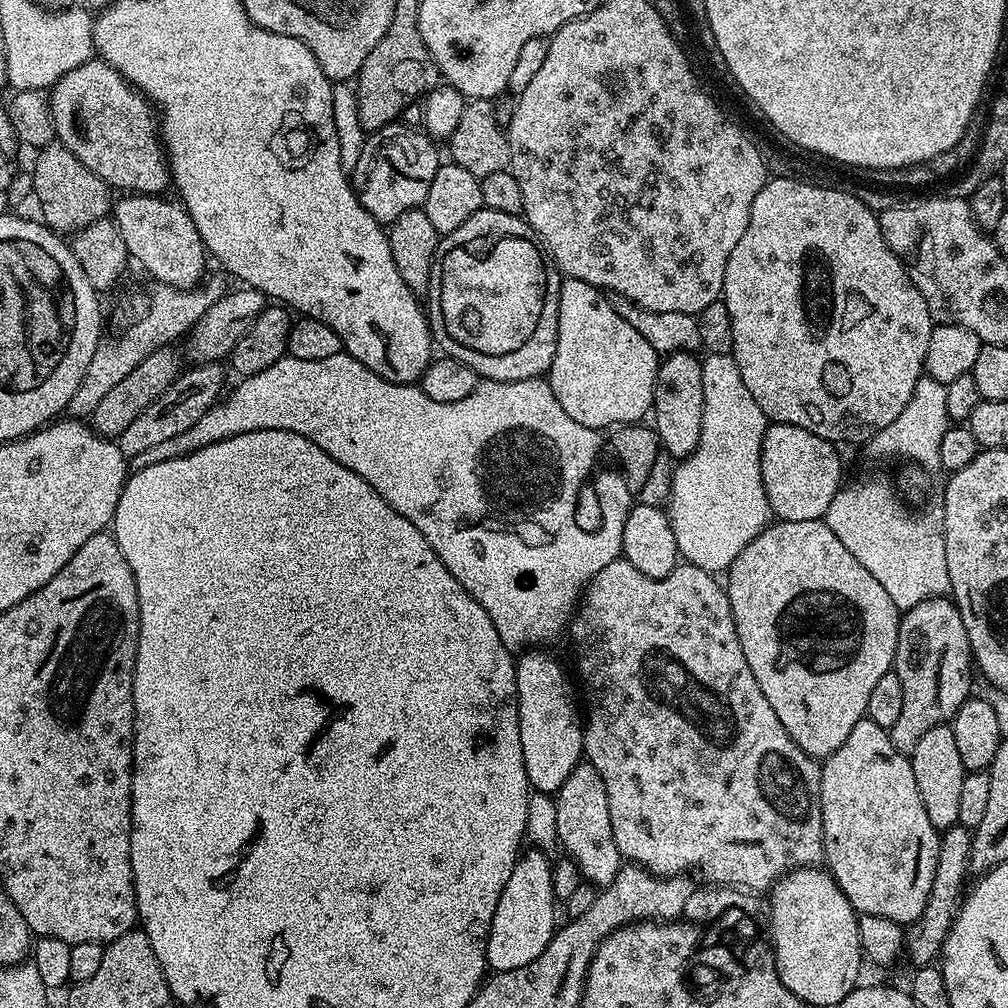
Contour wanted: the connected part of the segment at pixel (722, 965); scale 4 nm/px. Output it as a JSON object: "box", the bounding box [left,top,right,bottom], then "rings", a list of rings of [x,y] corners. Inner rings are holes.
{"box":[684,922,776,1004],"rings":[[[717,922],[701,932],[695,932],[692,935],[692,952],[684,956],[684,988],[688,988],[688,996],[692,996],[692,1000],[700,1000],[700,1004],[712,1004],[712,1000],[720,1000],[720,992],[724,992],[728,984],[744,980],[748,972],[756,972],[756,968],[764,968],[764,964],[776,964],[773,949],[767,943],[747,944],[744,941],[748,936],[744,928],[733,930],[732,936],[736,941],[727,948],[724,939],[728,932],[722,925]]]}

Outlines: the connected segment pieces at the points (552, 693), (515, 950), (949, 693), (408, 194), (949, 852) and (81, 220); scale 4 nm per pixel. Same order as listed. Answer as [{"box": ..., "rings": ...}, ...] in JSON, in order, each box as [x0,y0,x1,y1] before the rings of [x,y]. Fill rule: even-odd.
[{"box":[516,650,584,794],"rings":[[[528,650],[521,656],[524,657],[519,657],[519,659],[516,660],[516,693],[520,699],[518,702],[518,718],[520,719],[520,737],[522,738],[522,758],[526,762],[526,778],[528,779],[529,785],[531,785],[537,793],[555,794],[562,786],[562,782],[566,782],[566,778],[570,778],[570,770],[574,770],[574,766],[581,763],[582,757],[584,756],[584,720],[582,719],[582,708],[581,705],[580,708],[576,705],[578,692],[574,687],[573,681],[570,679],[570,676],[570,681],[568,681],[568,676],[564,673],[564,668],[558,661],[551,660],[551,658],[544,653],[544,650]]]},{"box":[486,850,558,972],"rings":[[[532,850],[536,852],[525,851],[517,860],[514,866],[514,874],[510,874],[510,882],[506,882],[506,890],[502,890],[502,898],[498,898],[498,910],[494,910],[494,918],[490,922],[490,934],[488,935],[488,958],[486,961],[487,967],[492,972],[505,972],[506,970],[518,970],[518,966],[530,966],[530,962],[534,962],[541,954],[542,950],[546,950],[546,946],[550,946],[552,935],[558,931],[558,919],[556,920],[556,907],[558,901],[555,896],[554,886],[552,885],[552,869],[553,861],[547,860],[545,853],[540,850]]]},{"box":[890,596,974,754],"rings":[[[935,596],[926,602],[918,602],[918,606],[907,609],[901,615],[894,671],[898,682],[902,682],[902,711],[898,722],[894,722],[890,729],[890,735],[892,745],[899,752],[910,754],[926,730],[934,730],[934,726],[939,724],[948,724],[956,711],[970,699],[971,692],[968,691],[972,688],[972,672],[974,676],[972,647],[966,626],[962,626],[962,614],[948,596]]]},{"box":[350,123,442,226],"rings":[[[404,123],[388,124],[371,133],[364,141],[362,158],[358,158],[358,166],[350,176],[361,206],[381,226],[391,226],[411,208],[423,205],[430,182],[434,182],[434,174],[438,174],[442,163],[440,152],[436,149],[439,148],[437,141],[419,127],[411,128]]]},{"box":[906,826,972,969],"rings":[[[957,826],[945,828],[940,832],[938,866],[934,872],[934,882],[930,888],[926,910],[906,932],[906,960],[912,963],[913,969],[929,967],[941,955],[948,932],[952,928],[952,921],[955,920],[958,911],[958,901],[962,896],[960,887],[964,884],[964,878],[970,874],[968,855],[971,849],[972,832],[969,829]]]},{"box":[30,142,114,234],"rings":[[[53,142],[35,153],[36,165],[30,168],[32,173],[32,196],[40,207],[39,219],[57,234],[75,234],[94,222],[105,219],[114,204],[114,196],[107,184],[98,178],[66,146]]]}]

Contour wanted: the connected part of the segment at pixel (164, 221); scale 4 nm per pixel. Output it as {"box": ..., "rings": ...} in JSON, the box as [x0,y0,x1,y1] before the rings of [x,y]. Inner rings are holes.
{"box":[114,194,205,288],"rings":[[[124,194],[115,201],[114,219],[126,242],[126,250],[149,272],[153,281],[175,288],[194,288],[205,279],[204,243],[190,218],[179,203],[171,204],[160,194]]]}

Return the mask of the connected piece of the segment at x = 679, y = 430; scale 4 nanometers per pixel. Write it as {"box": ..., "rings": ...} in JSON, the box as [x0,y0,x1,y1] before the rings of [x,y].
{"box":[650,352,704,458],"rings":[[[673,352],[663,357],[656,370],[656,389],[650,409],[651,419],[656,419],[654,431],[660,445],[673,458],[691,456],[702,438],[702,410],[704,395],[702,394],[701,361],[691,352]]]}

